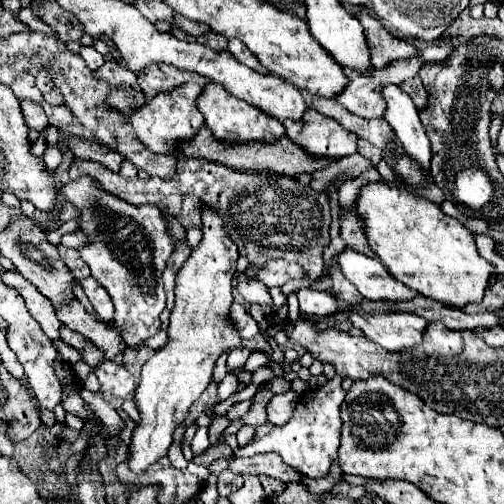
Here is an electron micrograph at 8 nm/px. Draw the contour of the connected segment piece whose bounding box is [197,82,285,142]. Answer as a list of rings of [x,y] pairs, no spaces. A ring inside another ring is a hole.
[[[207,84],[203,88],[203,94],[197,98],[197,108],[205,116],[205,124],[213,136],[221,142],[277,142],[277,138],[285,136],[285,126],[281,122],[249,106],[245,100],[239,100],[233,94],[225,92],[221,84]]]

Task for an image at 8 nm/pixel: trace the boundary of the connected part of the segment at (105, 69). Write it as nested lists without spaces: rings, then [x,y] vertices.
[[[107,60],[99,70],[95,70],[95,78],[105,80],[113,86],[135,86],[137,84],[137,76],[113,60]]]

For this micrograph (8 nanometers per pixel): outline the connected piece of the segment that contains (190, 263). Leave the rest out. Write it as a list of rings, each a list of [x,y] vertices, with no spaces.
[[[205,208],[201,218],[203,240],[177,274],[175,308],[171,310],[171,324],[167,330],[169,340],[155,352],[153,358],[147,360],[139,388],[135,390],[141,420],[135,426],[127,448],[127,464],[135,470],[135,474],[145,472],[149,466],[167,456],[167,450],[173,444],[173,432],[183,424],[191,404],[209,386],[217,358],[241,344],[241,338],[227,320],[227,312],[233,302],[231,282],[237,272],[239,252],[233,240],[227,238],[223,220],[213,210]]]

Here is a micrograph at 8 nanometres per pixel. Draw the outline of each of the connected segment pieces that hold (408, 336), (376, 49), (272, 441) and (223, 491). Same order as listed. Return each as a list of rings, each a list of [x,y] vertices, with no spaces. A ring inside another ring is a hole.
[[[349,314],[349,320],[355,328],[363,330],[363,334],[379,344],[381,348],[389,352],[401,352],[409,350],[413,346],[419,346],[423,342],[425,334],[425,318],[415,314]]]
[[[357,14],[357,20],[365,26],[365,34],[369,36],[371,62],[375,68],[383,70],[385,66],[389,66],[397,60],[413,58],[417,54],[417,48],[413,44],[389,34],[377,18],[373,18],[369,14]]]
[[[335,374],[333,380],[329,380],[323,388],[305,392],[295,408],[293,418],[283,424],[273,428],[267,436],[255,440],[253,444],[240,448],[237,445],[236,435],[225,436],[221,434],[217,442],[228,444],[236,457],[249,457],[257,452],[277,452],[281,454],[283,462],[289,464],[291,468],[303,472],[307,478],[321,478],[327,474],[331,462],[337,458],[337,450],[339,450],[339,438],[341,438],[341,404],[345,400],[345,390],[341,388],[343,378],[339,374]]]
[[[228,469],[224,470],[217,478],[217,490],[222,497],[228,497],[233,491],[238,490],[242,484],[242,476],[234,474]]]

